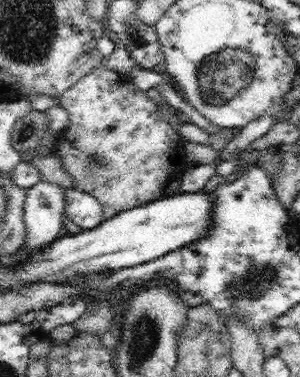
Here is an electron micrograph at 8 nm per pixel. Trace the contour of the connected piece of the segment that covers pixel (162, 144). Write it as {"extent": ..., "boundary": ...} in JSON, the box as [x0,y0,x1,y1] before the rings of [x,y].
{"extent":[53,64,189,220],"boundary":[[[100,64],[63,92],[58,101],[68,113],[70,122],[55,141],[53,153],[61,158],[64,170],[72,177],[73,186],[98,199],[102,205],[103,220],[120,214],[122,210],[162,199],[162,192],[168,184],[178,179],[189,166],[183,138],[174,126],[161,117],[160,107],[148,98],[146,92],[136,87],[126,74]]]}

